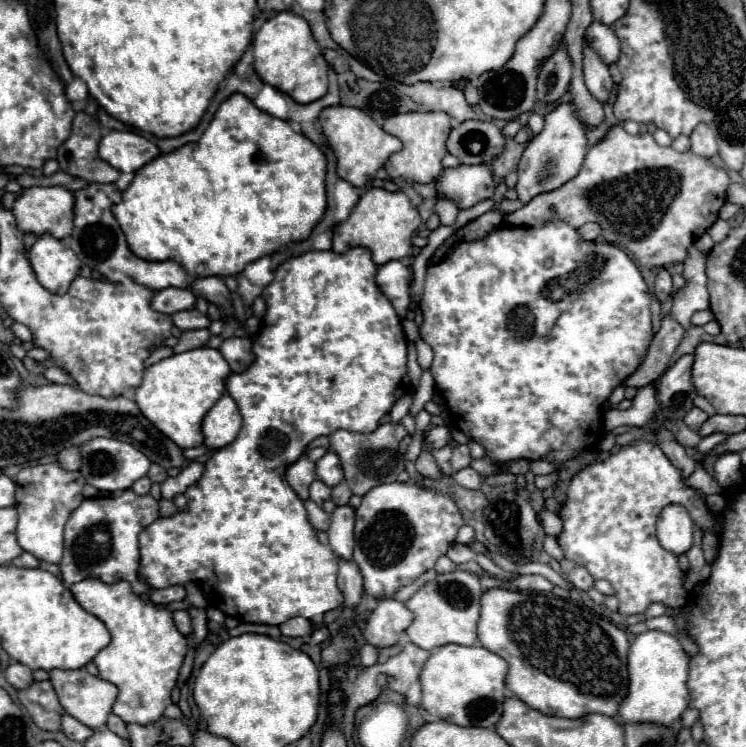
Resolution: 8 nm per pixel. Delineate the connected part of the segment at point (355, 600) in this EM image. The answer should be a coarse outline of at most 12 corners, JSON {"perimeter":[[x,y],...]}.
{"perimeter":[[338,560],[344,606],[362,598],[362,574],[354,562]]}

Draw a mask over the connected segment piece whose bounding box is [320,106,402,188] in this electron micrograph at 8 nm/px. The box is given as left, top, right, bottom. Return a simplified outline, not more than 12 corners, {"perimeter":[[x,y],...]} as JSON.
{"perimeter":[[360,108],[320,112],[338,176],[364,188],[402,148]]}

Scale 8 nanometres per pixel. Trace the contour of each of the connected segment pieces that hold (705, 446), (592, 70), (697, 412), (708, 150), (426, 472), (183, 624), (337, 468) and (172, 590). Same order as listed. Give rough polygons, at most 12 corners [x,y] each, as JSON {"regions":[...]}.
{"regions":[[[712,434],[702,438],[698,452],[706,456],[718,444],[722,444],[728,434]],[[584,38],[584,80],[588,90],[608,102],[608,66]],[[692,408],[684,422],[698,430],[704,420],[708,420],[706,412],[700,408]],[[698,124],[690,134],[692,152],[712,158],[718,152],[716,132]],[[422,450],[414,464],[422,476],[442,474],[428,450]],[[188,610],[174,612],[174,624],[182,634],[192,632]],[[334,452],[316,462],[324,484],[336,486],[344,478],[340,458]],[[184,586],[152,590],[154,604],[167,605],[186,597]]]}

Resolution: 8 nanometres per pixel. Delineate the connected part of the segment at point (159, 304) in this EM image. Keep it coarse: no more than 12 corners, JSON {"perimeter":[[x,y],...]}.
{"perimeter":[[164,288],[154,294],[152,308],[162,314],[192,310],[190,288]]}

